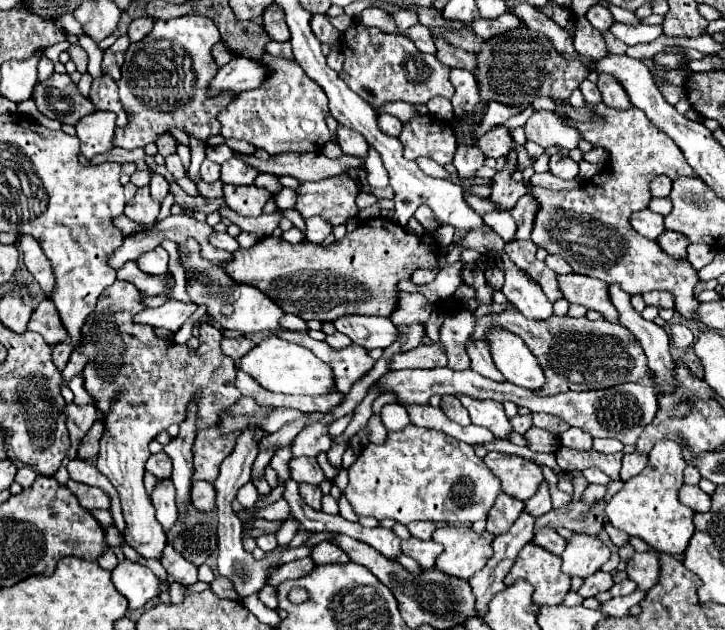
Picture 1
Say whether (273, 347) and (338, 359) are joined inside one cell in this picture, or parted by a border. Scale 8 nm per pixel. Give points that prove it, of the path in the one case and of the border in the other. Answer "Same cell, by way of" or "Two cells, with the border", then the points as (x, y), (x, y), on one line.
Two cells, with the border (276, 333), (279, 338), (300, 344), (303, 348), (312, 350), (319, 360), (326, 362), (331, 367), (335, 377), (334, 386)

